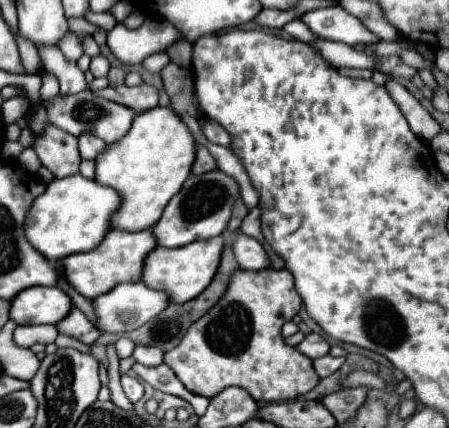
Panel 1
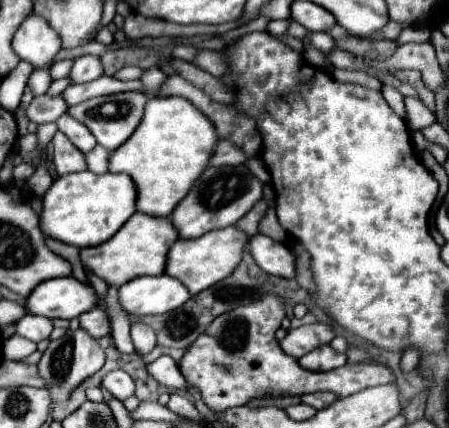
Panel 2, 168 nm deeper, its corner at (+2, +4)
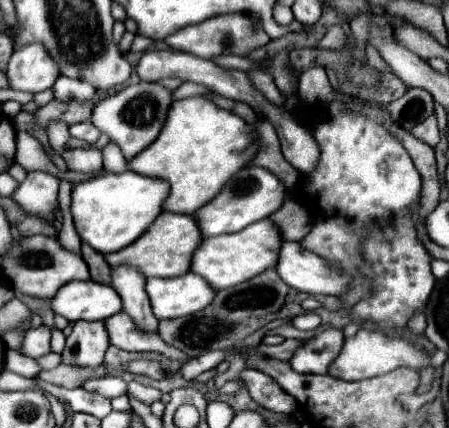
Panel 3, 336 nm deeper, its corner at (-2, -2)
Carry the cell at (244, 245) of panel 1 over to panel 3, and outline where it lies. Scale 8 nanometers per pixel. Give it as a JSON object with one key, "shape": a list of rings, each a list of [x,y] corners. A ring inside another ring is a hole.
{"shape":[[[299,242],[281,244],[275,270],[285,284],[307,294],[339,296],[349,286],[349,276],[329,268],[323,258],[301,248]]]}

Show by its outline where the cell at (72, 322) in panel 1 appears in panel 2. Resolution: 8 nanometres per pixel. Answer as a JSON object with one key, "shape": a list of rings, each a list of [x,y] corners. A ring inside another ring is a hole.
{"shape":[[[93,308],[79,316],[79,324],[83,330],[87,330],[93,338],[103,338],[111,334],[111,322],[107,318],[107,312],[101,308]]]}

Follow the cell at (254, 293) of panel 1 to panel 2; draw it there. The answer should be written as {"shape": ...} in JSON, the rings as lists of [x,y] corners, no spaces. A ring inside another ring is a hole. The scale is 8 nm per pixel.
{"shape":[[[267,294],[253,300],[249,306],[239,306],[215,318],[207,332],[187,348],[187,354],[181,360],[181,372],[187,382],[201,390],[203,400],[211,410],[223,412],[233,406],[243,406],[251,398],[265,398],[269,394],[303,396],[311,392],[333,392],[337,398],[345,398],[359,390],[395,380],[391,368],[379,362],[345,364],[329,372],[307,372],[293,356],[287,356],[281,350],[275,338],[275,330],[281,326],[283,318],[283,302],[275,294]]]}

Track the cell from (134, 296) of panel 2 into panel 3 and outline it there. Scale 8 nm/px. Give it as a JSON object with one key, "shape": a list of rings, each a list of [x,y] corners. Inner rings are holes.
{"shape":[[[193,272],[179,278],[149,278],[145,290],[159,320],[195,314],[215,298],[215,290]]]}

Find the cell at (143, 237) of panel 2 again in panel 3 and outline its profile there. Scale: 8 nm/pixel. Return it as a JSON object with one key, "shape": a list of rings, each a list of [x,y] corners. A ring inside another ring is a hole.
{"shape":[[[163,212],[155,218],[151,228],[147,228],[133,244],[125,246],[123,250],[107,254],[105,260],[111,268],[117,268],[117,266],[137,268],[145,278],[153,278],[153,276],[155,278],[175,278],[189,270],[191,254],[199,246],[199,242],[201,242],[201,236],[199,236],[199,228],[195,228],[193,216]]]}

